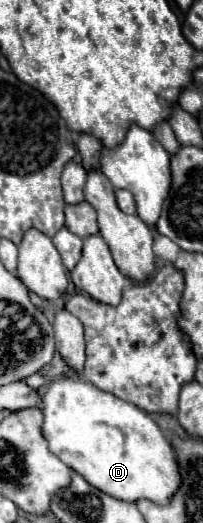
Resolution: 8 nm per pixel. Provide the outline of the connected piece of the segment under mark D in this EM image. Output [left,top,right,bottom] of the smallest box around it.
[41,376,179,504]

